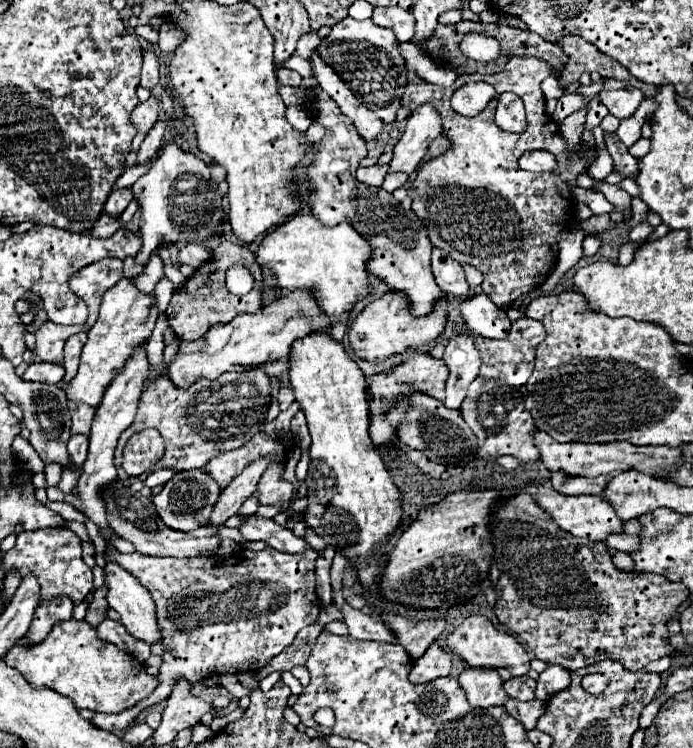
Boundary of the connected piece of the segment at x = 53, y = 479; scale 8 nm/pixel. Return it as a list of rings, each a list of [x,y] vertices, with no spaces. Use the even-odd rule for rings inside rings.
[[[58,463],[47,464],[44,475],[49,487],[56,487],[61,479],[62,466]]]

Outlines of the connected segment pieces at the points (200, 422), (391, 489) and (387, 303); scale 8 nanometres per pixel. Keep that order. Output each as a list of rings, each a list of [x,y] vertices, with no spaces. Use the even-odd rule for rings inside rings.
[[[251,369],[243,373],[223,373],[217,379],[197,379],[187,389],[173,387],[169,375],[165,371],[159,373],[155,379],[149,381],[147,389],[141,393],[135,421],[119,437],[115,449],[118,479],[121,479],[124,486],[130,486],[137,480],[144,482],[147,475],[157,469],[199,469],[205,467],[205,463],[211,457],[241,447],[257,431],[263,429],[267,405],[271,401],[271,391],[271,379],[261,369]],[[147,427],[155,427],[163,435],[167,449],[165,455],[151,469],[138,477],[132,477],[121,467],[121,451],[133,433],[143,431]]]
[[[313,333],[305,339],[299,339],[291,347],[289,357],[291,369],[289,379],[295,391],[295,399],[301,403],[305,411],[309,433],[311,433],[311,465],[307,471],[307,511],[305,511],[305,525],[321,535],[327,543],[337,543],[335,551],[341,553],[345,559],[355,563],[359,581],[365,591],[373,585],[375,577],[381,569],[381,549],[389,543],[391,535],[395,533],[403,507],[401,507],[401,491],[393,483],[389,471],[385,469],[379,453],[375,451],[371,437],[369,437],[369,407],[365,395],[365,377],[361,369],[347,357],[341,343],[333,341],[327,333]]]
[[[387,291],[383,297],[371,301],[353,321],[351,331],[349,331],[349,341],[353,351],[357,353],[357,357],[367,359],[367,361],[375,361],[381,363],[387,357],[395,355],[395,353],[403,353],[407,347],[421,347],[431,343],[433,339],[437,339],[447,323],[447,315],[449,315],[449,299],[441,297],[435,305],[433,311],[425,317],[415,317],[411,315],[411,307],[409,307],[409,297],[399,291]]]

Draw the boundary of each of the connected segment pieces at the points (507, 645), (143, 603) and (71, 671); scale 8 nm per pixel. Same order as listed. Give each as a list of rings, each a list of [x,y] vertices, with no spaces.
[[[471,615],[467,617],[449,637],[447,637],[447,645],[449,649],[453,649],[463,661],[467,661],[471,667],[505,667],[507,671],[511,671],[511,675],[521,677],[527,675],[529,671],[529,655],[523,649],[523,645],[509,633],[497,631],[495,625],[483,617],[483,615]]]
[[[113,559],[105,561],[105,587],[107,587],[107,603],[109,607],[113,607],[119,615],[121,615],[121,623],[125,625],[125,629],[135,637],[135,639],[143,639],[147,643],[155,643],[161,641],[161,633],[157,629],[157,619],[155,619],[155,607],[153,607],[153,599],[151,593],[129,573],[125,571],[119,563],[113,563]]]
[[[79,619],[55,623],[53,631],[49,631],[47,639],[43,639],[41,643],[35,643],[35,645],[23,645],[21,641],[15,643],[9,649],[9,653],[5,655],[5,663],[9,667],[17,667],[25,675],[25,679],[29,679],[31,685],[49,687],[49,689],[69,697],[77,709],[91,709],[97,713],[121,713],[127,707],[135,705],[139,699],[147,697],[157,687],[157,679],[145,671],[141,661],[127,655],[117,645],[99,639],[97,629],[93,625],[89,625],[87,621],[79,621]]]

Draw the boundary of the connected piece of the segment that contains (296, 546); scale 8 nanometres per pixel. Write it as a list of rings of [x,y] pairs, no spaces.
[[[251,515],[245,519],[245,523],[239,527],[239,531],[241,531],[243,539],[247,539],[247,541],[261,539],[281,553],[299,553],[299,551],[309,549],[309,543],[303,537],[295,537],[291,529],[277,525],[273,519],[263,519],[263,517]]]

